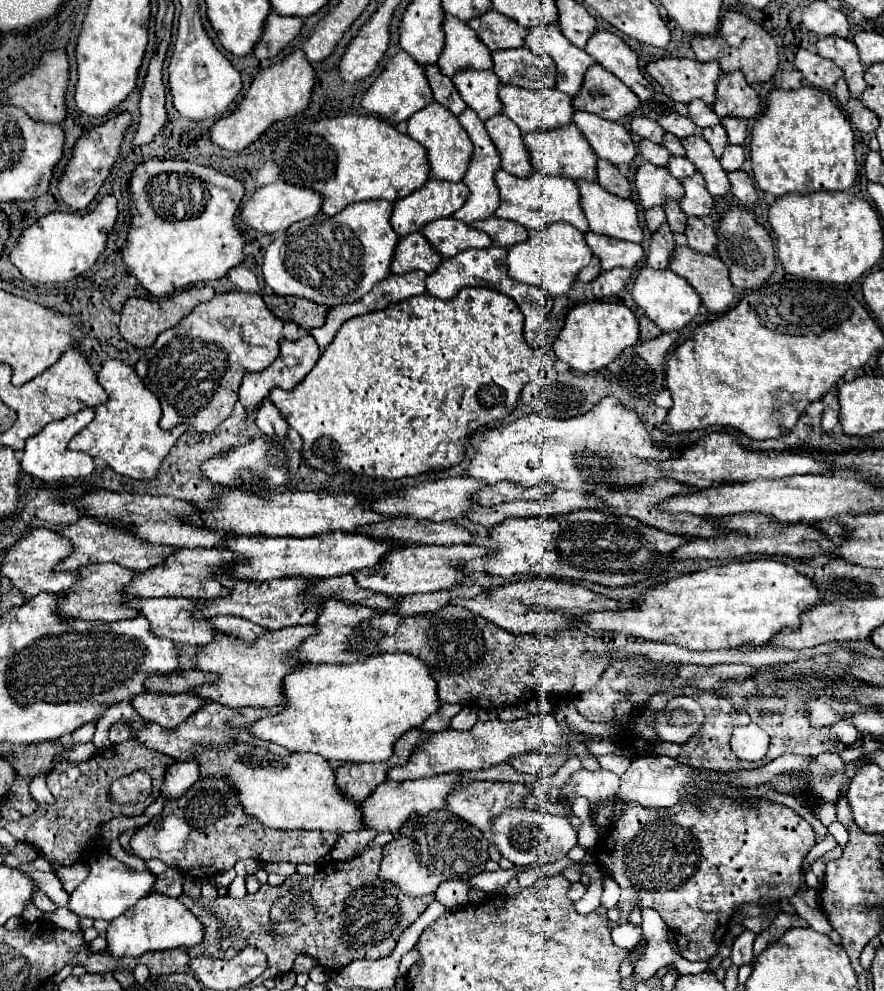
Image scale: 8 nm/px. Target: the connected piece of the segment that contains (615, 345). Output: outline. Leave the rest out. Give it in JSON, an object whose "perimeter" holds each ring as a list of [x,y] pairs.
{"perimeter":[[[592,301],[574,307],[560,331],[558,339],[554,341],[554,353],[560,361],[564,361],[570,369],[578,373],[592,373],[608,367],[626,347],[640,343],[638,321],[634,313],[622,303],[610,301]]]}

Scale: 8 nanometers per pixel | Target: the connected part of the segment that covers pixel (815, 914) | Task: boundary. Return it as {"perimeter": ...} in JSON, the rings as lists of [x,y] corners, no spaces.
{"perimeter":[[[795,895],[790,899],[790,904],[799,913],[799,916],[803,917],[815,931],[826,935],[832,931],[833,928],[825,915],[817,909],[814,911],[814,909],[810,908],[801,897]]]}

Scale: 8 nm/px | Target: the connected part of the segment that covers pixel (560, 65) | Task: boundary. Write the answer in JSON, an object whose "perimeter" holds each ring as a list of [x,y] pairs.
{"perimeter":[[[540,25],[530,29],[526,37],[526,47],[534,53],[550,55],[558,69],[556,89],[570,97],[578,97],[586,69],[590,69],[590,65],[596,63],[584,49],[574,47],[562,35],[558,25]]]}

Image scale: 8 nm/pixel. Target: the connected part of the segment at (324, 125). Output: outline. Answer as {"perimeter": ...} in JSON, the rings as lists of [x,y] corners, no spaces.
{"perimeter":[[[370,115],[322,119],[314,123],[314,129],[310,123],[290,129],[290,123],[282,121],[272,131],[276,137],[272,159],[282,165],[282,179],[322,193],[322,213],[328,217],[358,201],[386,199],[394,203],[420,189],[430,177],[426,149],[390,123]]]}

